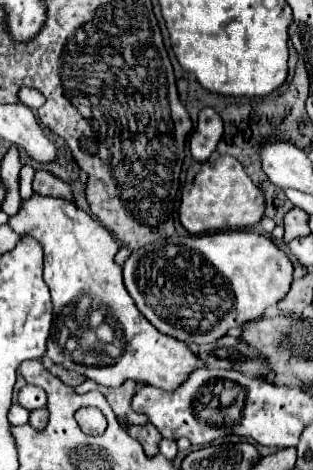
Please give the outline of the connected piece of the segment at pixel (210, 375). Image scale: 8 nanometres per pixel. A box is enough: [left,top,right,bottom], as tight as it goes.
[132,369,244,445]

